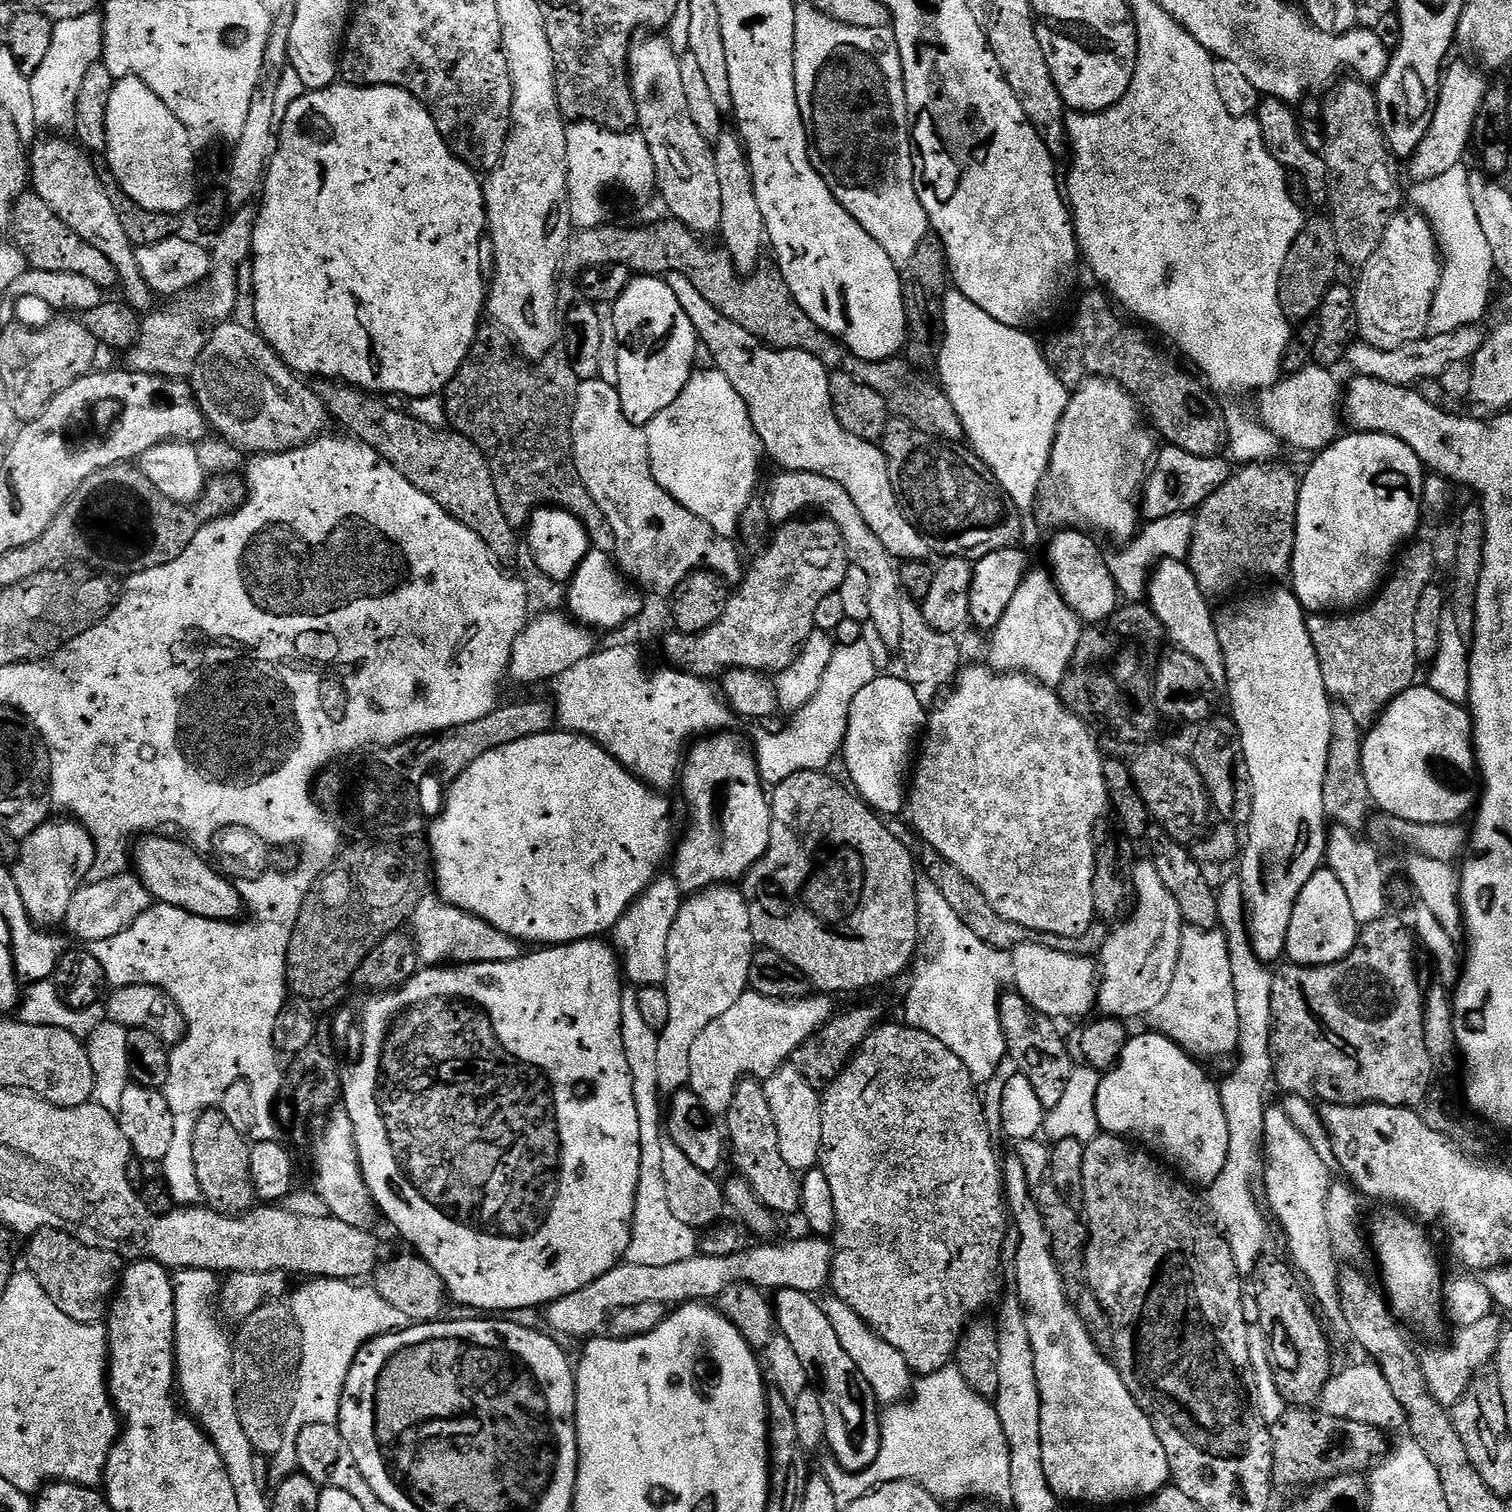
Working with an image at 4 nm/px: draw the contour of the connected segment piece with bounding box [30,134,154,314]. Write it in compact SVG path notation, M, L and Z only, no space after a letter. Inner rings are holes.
M48 134L37 139L30 148L30 188L82 238L82 242L90 242L94 250L106 254L114 265L119 287L124 287L123 299L135 311L147 313L153 307L153 293L148 287L146 278L142 278L142 270L136 261L136 248L132 239L126 234L126 226L122 226L122 218L118 218L118 210L114 210L114 202L110 202L110 194L100 181L101 173L92 165L93 157L79 143L60 134Z

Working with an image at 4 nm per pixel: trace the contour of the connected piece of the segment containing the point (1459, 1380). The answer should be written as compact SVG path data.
M1493 1314L1482 1318L1482 1322L1465 1324L1460 1333L1452 1340L1449 1348L1432 1348L1420 1356L1420 1364L1424 1367L1424 1376L1434 1382L1436 1400L1443 1408L1451 1410L1466 1394L1473 1377L1481 1370L1487 1369L1496 1359L1496 1351L1500 1346L1500 1336L1504 1333L1505 1321Z

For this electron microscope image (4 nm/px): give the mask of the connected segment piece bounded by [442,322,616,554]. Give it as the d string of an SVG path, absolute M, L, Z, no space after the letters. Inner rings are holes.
M492 322L485 323L472 343L471 356L444 387L444 415L455 431L470 438L470 442L482 450L492 471L494 490L498 490L498 502L502 502L502 514L506 514L512 528L523 529L541 506L566 508L582 522L591 547L612 554L616 550L614 530L598 502L594 502L586 486L582 486L572 457L572 415L581 380L568 363L560 361L559 364L554 357L549 354L539 362L529 362L517 355L511 336L503 328Z

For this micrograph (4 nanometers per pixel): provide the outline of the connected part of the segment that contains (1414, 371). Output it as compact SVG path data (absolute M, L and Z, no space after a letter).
M1462 326L1458 330L1450 330L1450 334L1433 332L1420 340L1406 342L1406 346L1398 346L1394 350L1378 350L1363 342L1348 345L1346 364L1349 364L1355 375L1366 378L1378 378L1378 382L1390 382L1394 386L1416 386L1419 380L1435 381L1454 362L1469 362L1478 354L1486 332L1480 326Z

